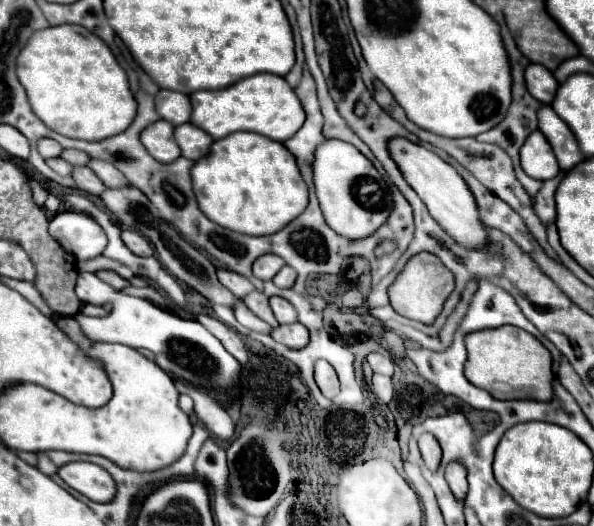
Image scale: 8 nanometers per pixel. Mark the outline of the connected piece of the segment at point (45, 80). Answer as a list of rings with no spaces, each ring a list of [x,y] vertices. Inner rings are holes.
[[[65,24],[35,32],[17,58],[17,76],[27,90],[33,112],[45,122],[45,126],[67,138],[89,142],[105,140],[109,136],[121,134],[123,128],[129,126],[129,122],[133,122],[133,116],[137,114],[137,100],[129,88],[127,72],[105,42],[81,26]]]

